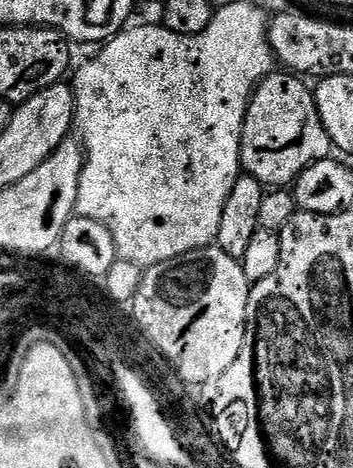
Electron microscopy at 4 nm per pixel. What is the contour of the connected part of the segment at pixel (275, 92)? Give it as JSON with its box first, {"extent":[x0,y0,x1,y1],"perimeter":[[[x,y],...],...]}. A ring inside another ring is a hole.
{"extent":[240,72,334,187],"perimeter":[[[273,72],[256,86],[252,100],[248,102],[244,133],[240,136],[240,164],[245,174],[253,173],[262,184],[268,185],[264,187],[291,186],[310,166],[333,156],[334,146],[328,128],[324,125],[322,110],[316,106],[313,90],[307,89],[300,81],[303,80],[291,72]]]}

